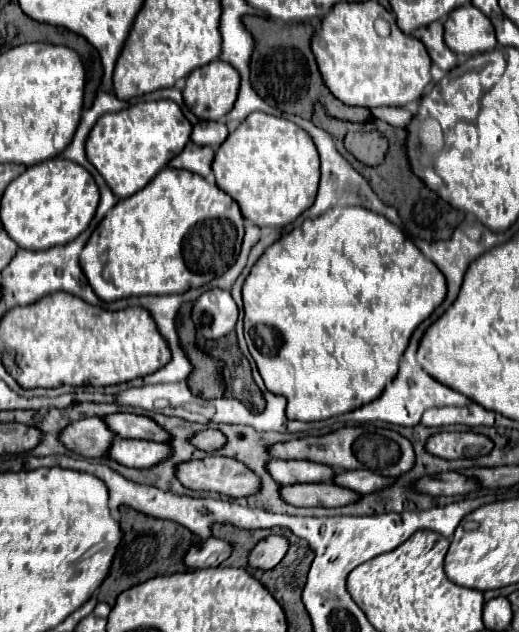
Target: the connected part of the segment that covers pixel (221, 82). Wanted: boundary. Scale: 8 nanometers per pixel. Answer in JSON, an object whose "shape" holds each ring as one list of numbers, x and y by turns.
{"shape":[[212,61,186,77,182,97,186,107,208,121,222,121,238,95,240,75,222,61]]}

